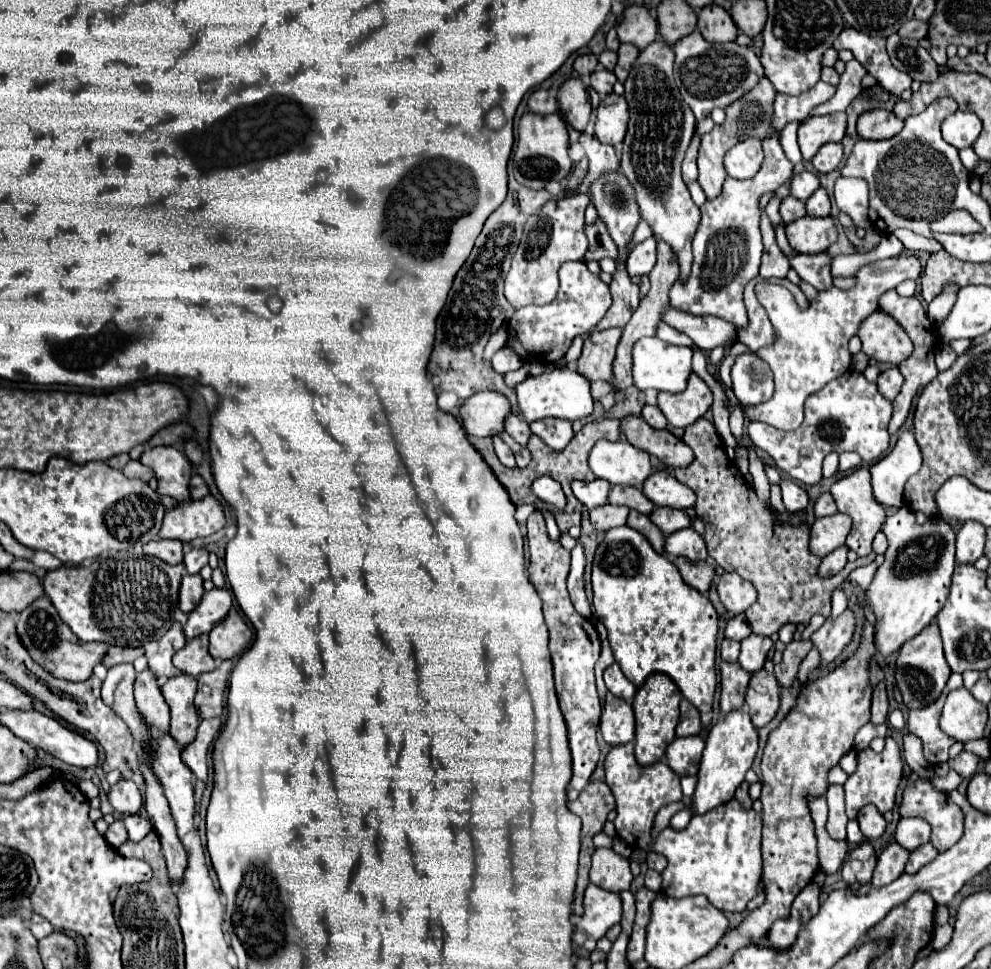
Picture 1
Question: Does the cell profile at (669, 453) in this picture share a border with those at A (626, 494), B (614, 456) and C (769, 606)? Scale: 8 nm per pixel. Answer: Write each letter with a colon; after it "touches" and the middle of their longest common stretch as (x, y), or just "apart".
A: apart
B: touches (637, 447)
C: touches (693, 454)

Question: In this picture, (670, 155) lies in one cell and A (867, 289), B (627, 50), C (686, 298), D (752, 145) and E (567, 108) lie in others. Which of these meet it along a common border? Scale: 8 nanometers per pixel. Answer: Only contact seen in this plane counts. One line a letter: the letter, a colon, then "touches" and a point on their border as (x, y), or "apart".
A: apart
B: touches (632, 66)
C: touches (691, 247)
D: apart
E: apart

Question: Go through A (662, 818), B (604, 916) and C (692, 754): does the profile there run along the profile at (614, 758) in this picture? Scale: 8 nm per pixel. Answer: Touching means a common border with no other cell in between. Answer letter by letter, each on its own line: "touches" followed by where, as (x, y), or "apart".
A: touches (657, 813)
B: apart
C: touches (671, 768)

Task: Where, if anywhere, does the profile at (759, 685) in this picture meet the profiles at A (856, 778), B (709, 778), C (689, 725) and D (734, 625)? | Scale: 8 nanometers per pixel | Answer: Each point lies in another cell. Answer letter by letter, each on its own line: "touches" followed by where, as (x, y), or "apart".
A: apart
B: touches (751, 719)
C: apart
D: apart

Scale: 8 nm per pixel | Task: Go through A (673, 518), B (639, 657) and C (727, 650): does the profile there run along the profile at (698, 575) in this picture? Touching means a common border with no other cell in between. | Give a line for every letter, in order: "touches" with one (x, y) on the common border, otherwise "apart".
A: apart
B: touches (682, 578)
C: apart

